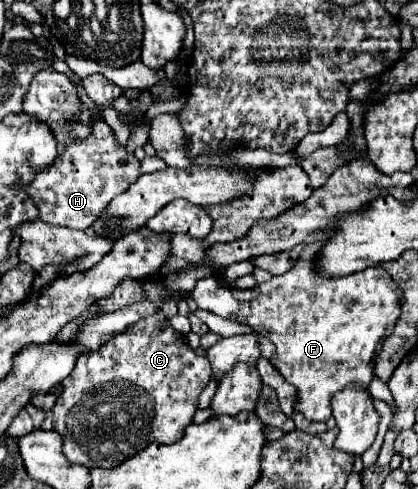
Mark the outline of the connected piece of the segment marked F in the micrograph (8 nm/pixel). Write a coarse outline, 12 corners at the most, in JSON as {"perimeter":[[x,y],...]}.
{"perimeter":[[295,266],[237,300],[215,276],[199,308],[275,344],[295,412],[331,418],[331,398],[371,382],[399,318],[381,268],[319,276]]}

